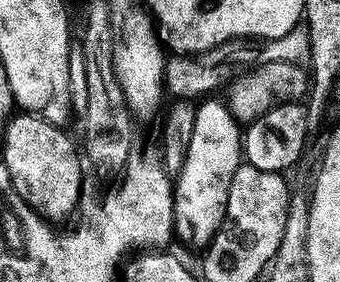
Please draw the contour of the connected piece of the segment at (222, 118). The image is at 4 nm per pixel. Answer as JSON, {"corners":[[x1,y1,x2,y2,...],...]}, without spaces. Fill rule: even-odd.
{"corners":[[214,96,199,101,196,106,196,120,192,128,192,144,188,144,188,156,182,165,182,171,176,178,174,190,174,238,184,245,191,246,197,252,205,251,210,241,216,236,220,224,226,215,228,192,232,184,232,176,244,158,244,130,232,116,230,107,225,101,214,99]]}

